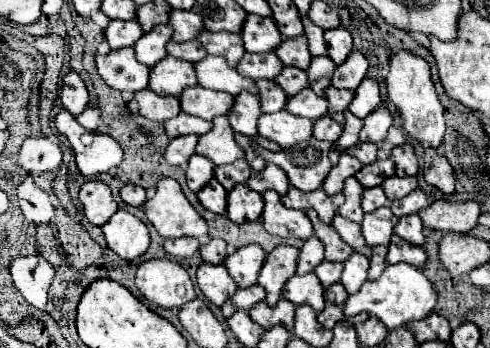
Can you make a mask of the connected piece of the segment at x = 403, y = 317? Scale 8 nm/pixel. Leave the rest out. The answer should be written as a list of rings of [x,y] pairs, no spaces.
[[[396,263],[396,265],[388,265],[384,269],[384,273],[376,279],[376,281],[366,281],[364,287],[360,289],[360,293],[354,293],[348,297],[346,301],[346,317],[354,317],[362,311],[378,317],[380,321],[386,323],[386,327],[392,331],[396,327],[402,327],[410,321],[416,319],[424,319],[428,317],[438,301],[438,293],[432,285],[432,281],[428,281],[428,277],[424,277],[424,273],[408,263]]]

